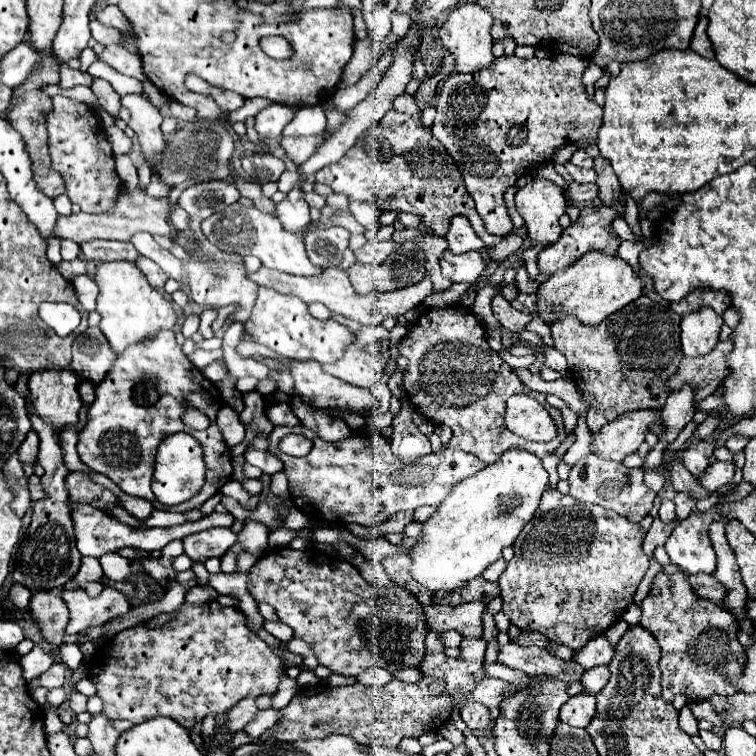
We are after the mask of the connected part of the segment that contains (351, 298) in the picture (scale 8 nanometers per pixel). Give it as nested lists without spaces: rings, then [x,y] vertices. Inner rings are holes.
[[[262,267],[260,271],[256,273],[250,273],[248,275],[256,285],[264,285],[264,287],[272,287],[284,295],[296,295],[300,297],[302,301],[306,303],[312,303],[312,301],[320,301],[324,303],[332,313],[342,313],[344,317],[350,317],[354,321],[360,321],[364,325],[378,325],[382,323],[384,319],[388,317],[400,317],[404,315],[406,311],[418,307],[426,295],[434,293],[432,289],[432,281],[430,281],[430,275],[426,273],[426,277],[416,283],[416,285],[410,285],[410,287],[404,287],[404,289],[396,289],[396,291],[388,291],[388,293],[368,293],[368,295],[358,295],[346,275],[344,269],[340,267],[330,267],[326,269],[320,277],[296,277],[296,275],[288,275],[288,273],[276,273],[274,269],[268,269],[268,267]]]

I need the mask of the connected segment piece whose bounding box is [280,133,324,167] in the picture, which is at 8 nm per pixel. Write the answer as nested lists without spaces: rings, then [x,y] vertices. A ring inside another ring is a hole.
[[[324,133],[312,135],[312,137],[282,137],[280,145],[282,145],[286,157],[298,167],[316,151],[320,137],[324,137]]]

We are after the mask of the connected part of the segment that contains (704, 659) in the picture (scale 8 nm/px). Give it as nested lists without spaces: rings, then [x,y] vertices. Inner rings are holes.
[[[682,573],[656,575],[640,609],[640,625],[654,633],[662,649],[662,691],[668,703],[676,693],[686,693],[690,701],[702,701],[716,693],[732,695],[738,691],[728,679],[734,669],[744,669],[746,651],[738,641],[738,621],[732,613],[698,597]]]

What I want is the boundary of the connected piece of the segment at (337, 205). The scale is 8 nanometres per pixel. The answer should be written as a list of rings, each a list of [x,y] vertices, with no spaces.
[[[332,193],[330,197],[326,197],[326,207],[322,209],[322,217],[320,217],[320,227],[326,225],[340,225],[344,229],[348,229],[350,233],[366,233],[366,229],[354,221],[354,217],[348,211],[348,199],[342,193]]]

